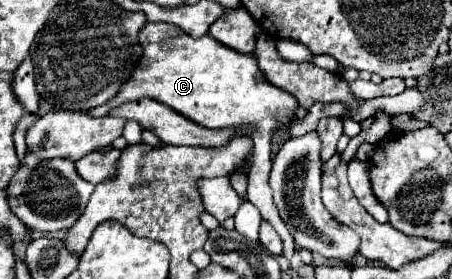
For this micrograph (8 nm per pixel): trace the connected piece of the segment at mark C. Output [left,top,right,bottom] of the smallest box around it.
[87,22,297,260]

